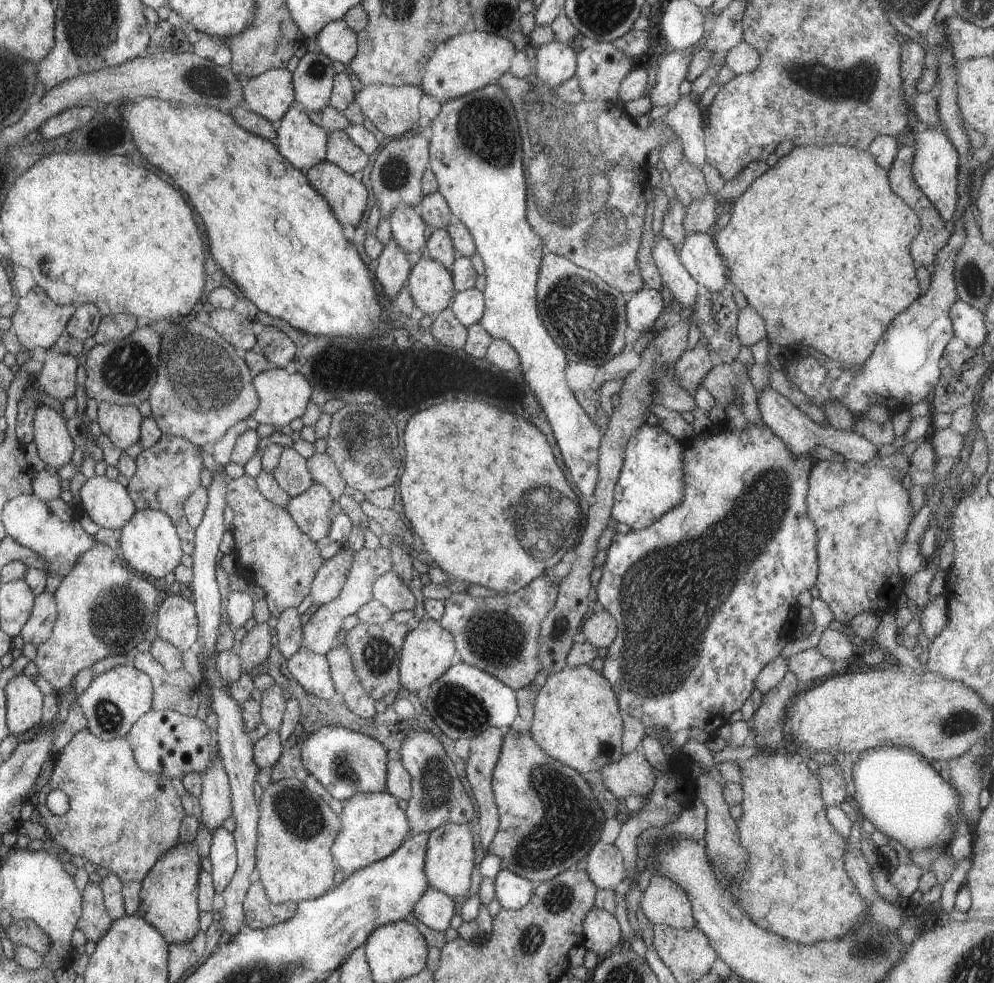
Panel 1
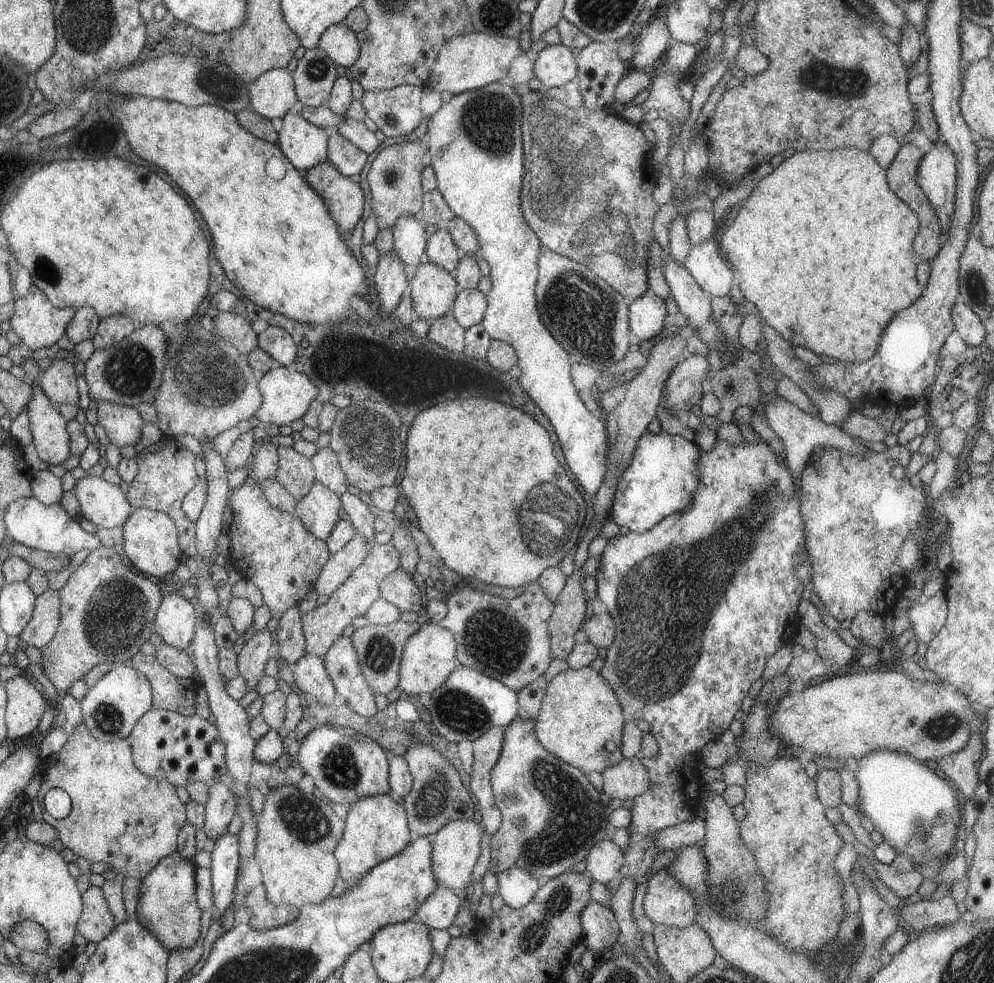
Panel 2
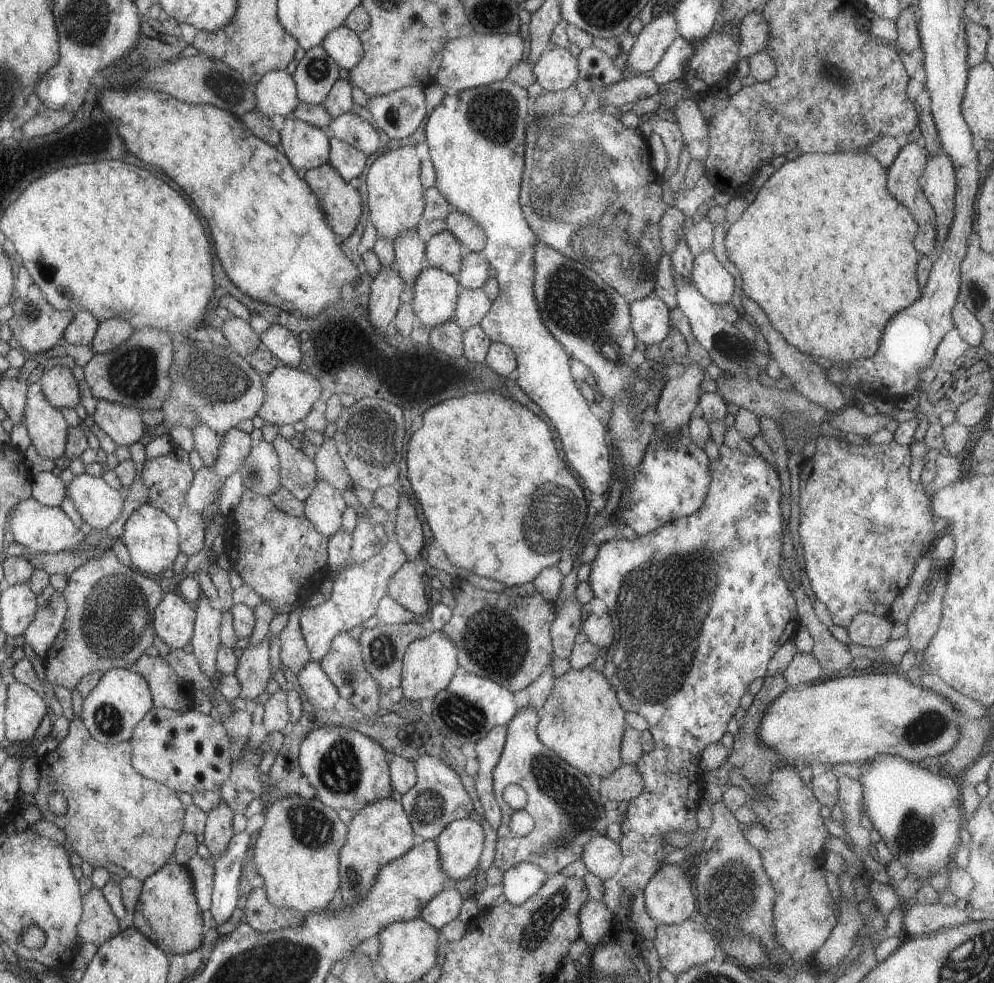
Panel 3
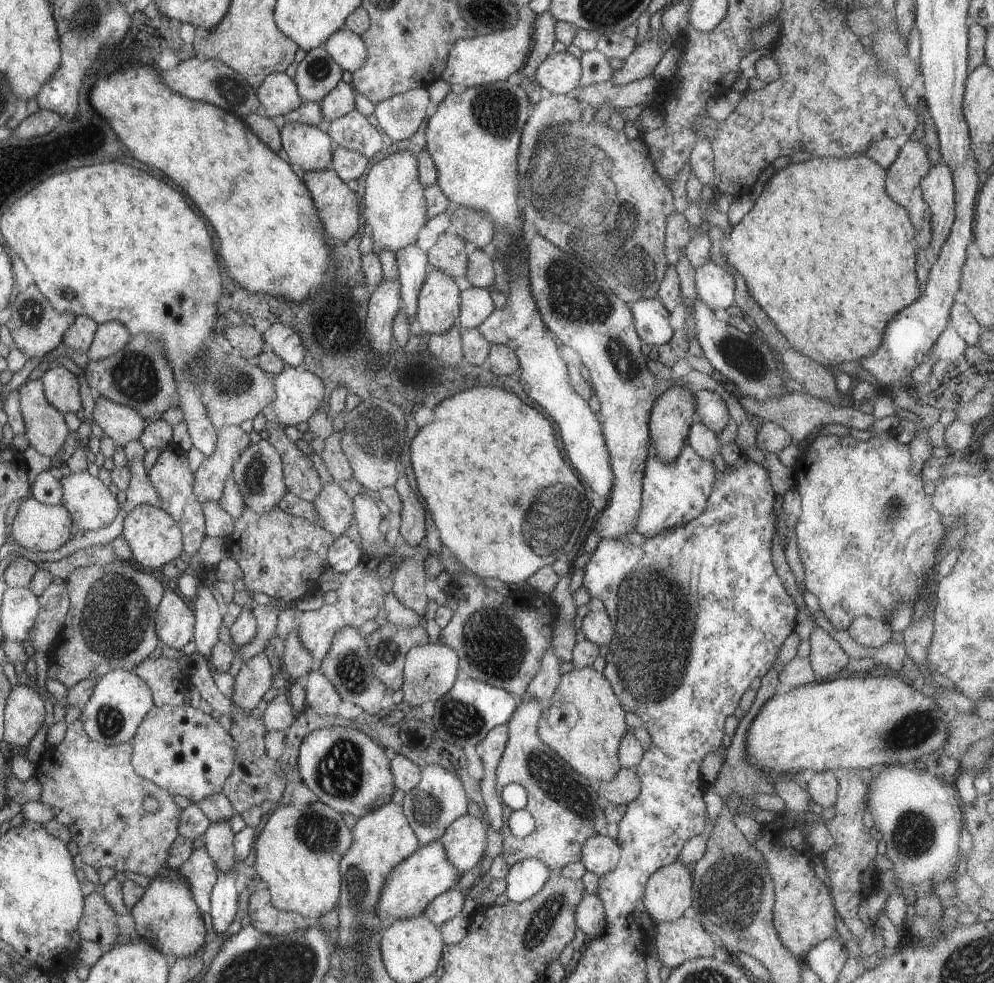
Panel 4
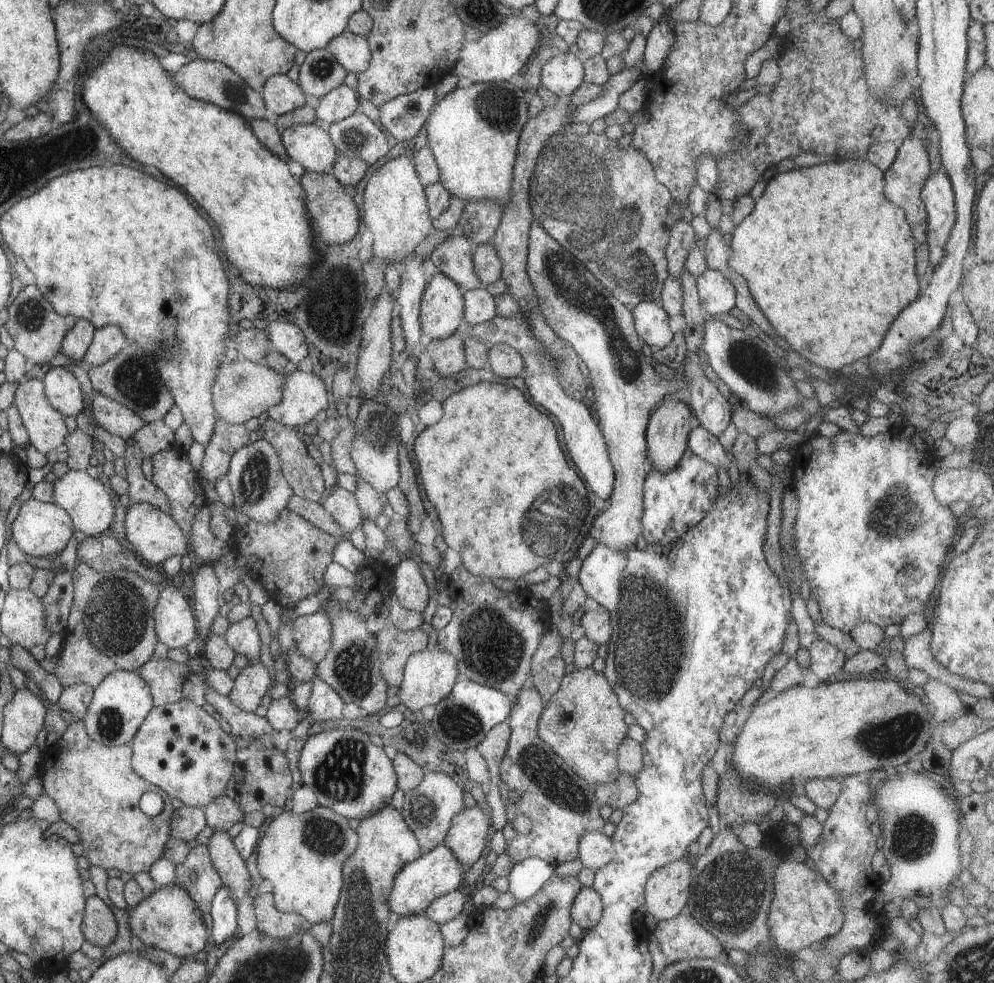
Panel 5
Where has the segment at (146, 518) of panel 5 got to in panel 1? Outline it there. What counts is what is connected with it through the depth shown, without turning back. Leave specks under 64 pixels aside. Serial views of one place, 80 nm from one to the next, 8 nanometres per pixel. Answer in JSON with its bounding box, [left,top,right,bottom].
[120,509,182,578]

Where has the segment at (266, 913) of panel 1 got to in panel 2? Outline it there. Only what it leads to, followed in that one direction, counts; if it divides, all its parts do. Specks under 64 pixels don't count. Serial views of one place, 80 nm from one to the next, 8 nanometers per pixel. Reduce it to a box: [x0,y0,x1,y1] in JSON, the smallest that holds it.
[245,884,299,931]

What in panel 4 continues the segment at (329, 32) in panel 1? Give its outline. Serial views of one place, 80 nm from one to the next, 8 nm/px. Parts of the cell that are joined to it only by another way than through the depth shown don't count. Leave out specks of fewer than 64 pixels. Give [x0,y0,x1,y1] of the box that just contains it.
[324,28,368,72]

